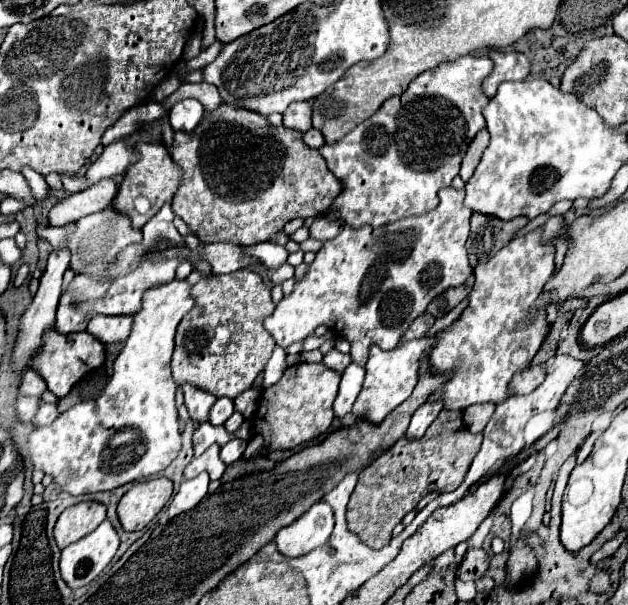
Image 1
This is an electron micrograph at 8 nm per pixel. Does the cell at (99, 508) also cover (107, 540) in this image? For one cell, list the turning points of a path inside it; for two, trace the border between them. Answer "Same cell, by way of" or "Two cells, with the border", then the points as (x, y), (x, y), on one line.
Two cells, with the border (61, 550), (95, 531), (106, 518)

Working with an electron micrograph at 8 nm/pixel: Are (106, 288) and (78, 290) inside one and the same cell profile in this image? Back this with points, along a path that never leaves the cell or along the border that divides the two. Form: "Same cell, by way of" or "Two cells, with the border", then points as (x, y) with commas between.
Same cell, by way of (92, 294)

